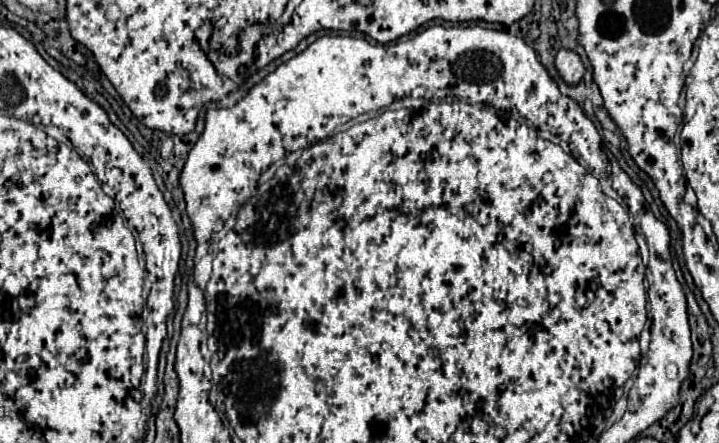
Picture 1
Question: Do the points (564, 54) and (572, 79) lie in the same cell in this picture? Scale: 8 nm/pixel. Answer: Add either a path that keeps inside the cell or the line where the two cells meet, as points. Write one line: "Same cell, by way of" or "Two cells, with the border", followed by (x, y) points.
Same cell, by way of (571, 79)

